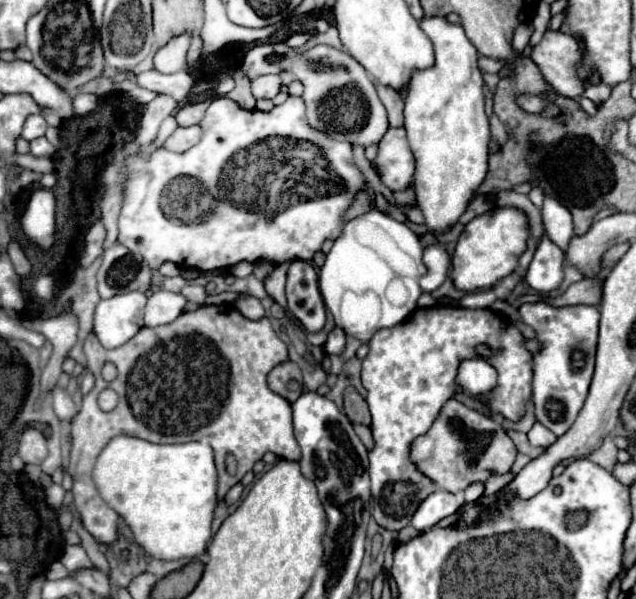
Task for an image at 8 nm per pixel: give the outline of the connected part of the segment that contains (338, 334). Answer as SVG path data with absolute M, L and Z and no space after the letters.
M333 329L327 337L327 353L329 355L341 355L345 349L345 333L343 329Z

